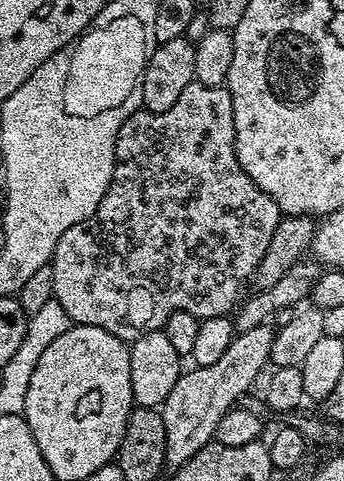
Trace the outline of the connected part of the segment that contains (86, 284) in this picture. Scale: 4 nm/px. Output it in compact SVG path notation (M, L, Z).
M193 82L182 89L178 101L166 109L166 113L154 113L138 109L118 129L116 142L116 164L110 185L102 197L96 212L86 221L78 225L70 225L62 237L58 237L58 245L52 254L52 298L62 305L76 325L94 325L98 329L106 329L106 333L114 333L114 337L131 341L151 331L161 330L170 313L190 313L196 319L209 319L219 315L231 316L235 312L242 296L245 294L244 282L251 280L256 274L262 257L266 257L266 249L270 249L270 241L278 229L282 212L278 205L242 169L236 156L236 134L234 133L234 105L230 101L227 86L211 87Z

